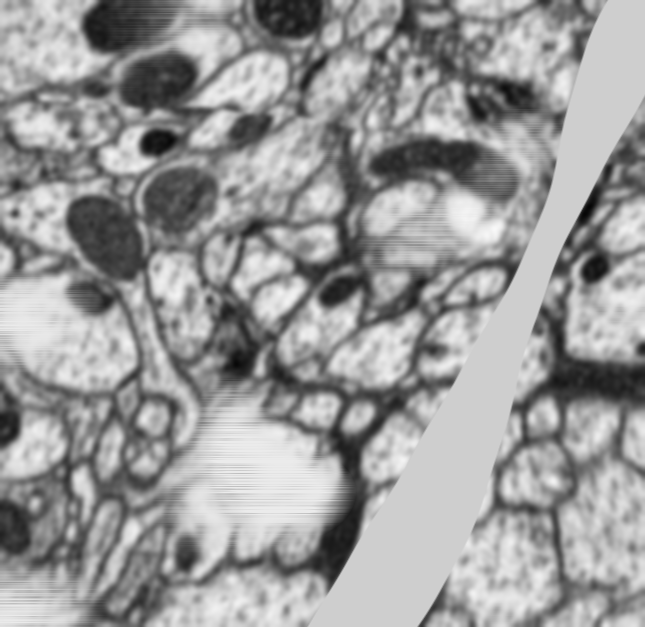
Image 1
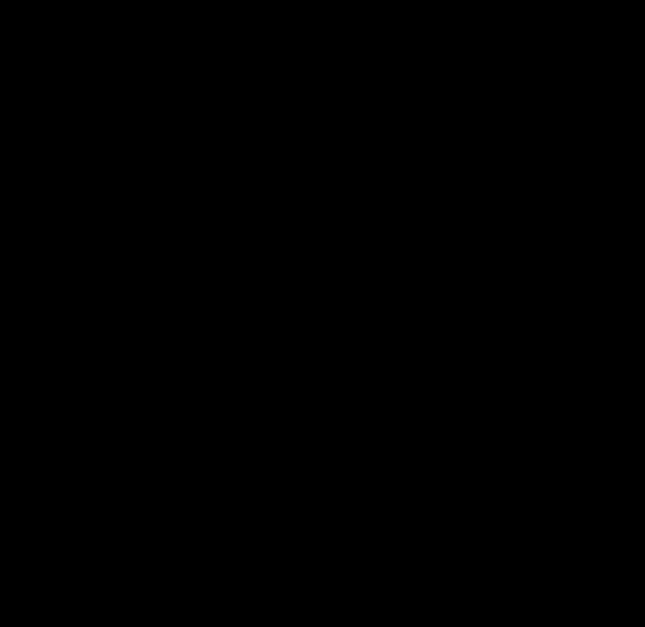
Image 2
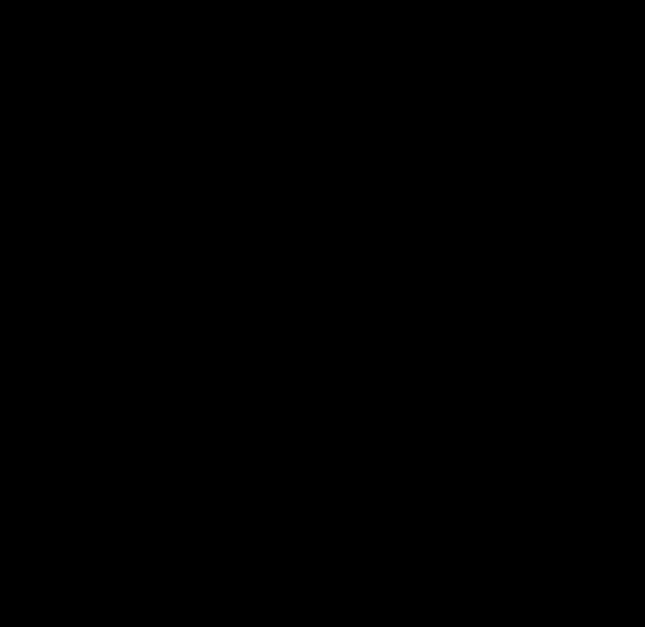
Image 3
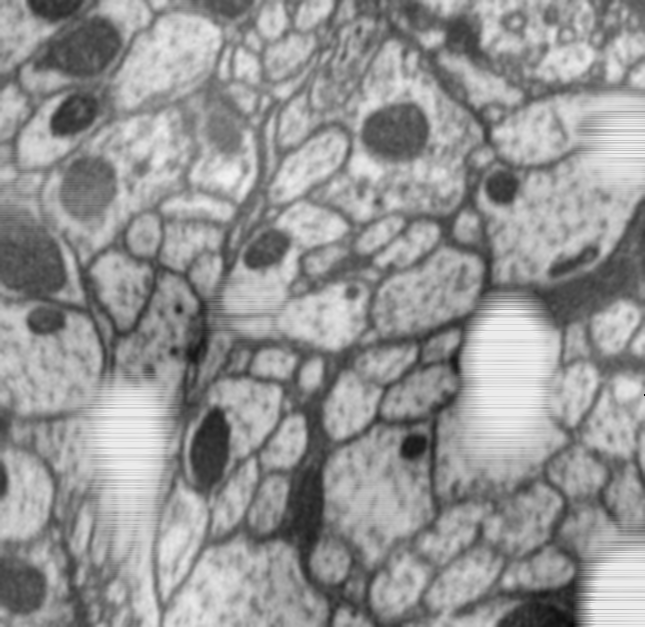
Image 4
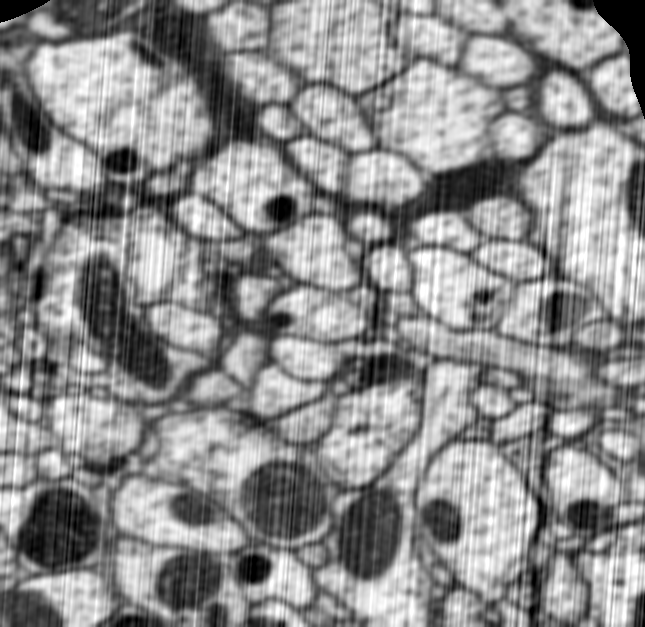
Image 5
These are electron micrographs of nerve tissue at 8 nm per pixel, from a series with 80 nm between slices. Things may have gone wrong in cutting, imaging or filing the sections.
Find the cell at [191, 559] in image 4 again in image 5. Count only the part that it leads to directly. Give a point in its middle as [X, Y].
[547, 310]

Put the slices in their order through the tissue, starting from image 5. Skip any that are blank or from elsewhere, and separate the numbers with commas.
5, 1, 4

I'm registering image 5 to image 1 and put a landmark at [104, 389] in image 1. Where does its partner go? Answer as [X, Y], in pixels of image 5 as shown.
[495, 448]

